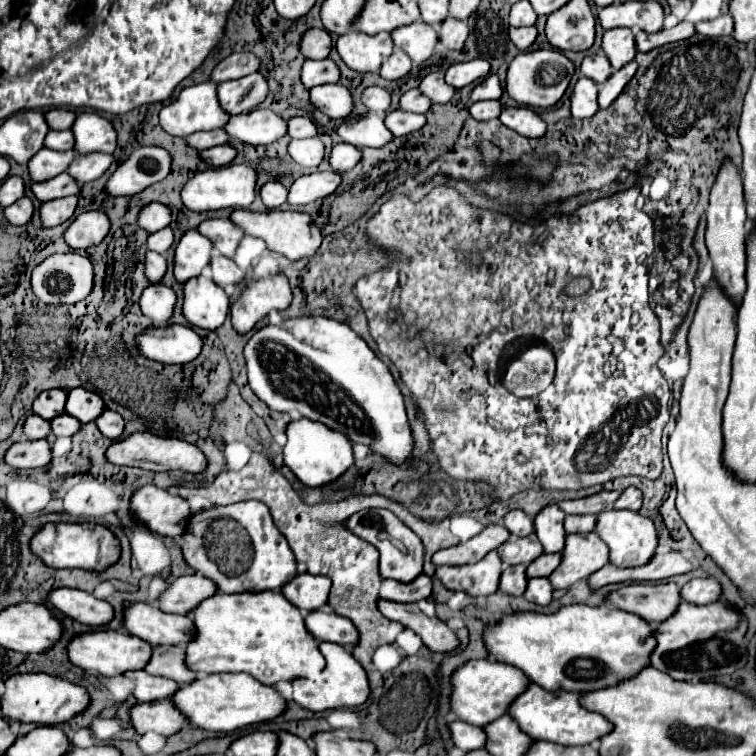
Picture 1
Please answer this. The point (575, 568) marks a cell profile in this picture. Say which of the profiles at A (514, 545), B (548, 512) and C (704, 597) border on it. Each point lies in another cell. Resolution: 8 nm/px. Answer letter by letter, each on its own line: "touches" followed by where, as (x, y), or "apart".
A: apart
B: touches (563, 542)
C: apart

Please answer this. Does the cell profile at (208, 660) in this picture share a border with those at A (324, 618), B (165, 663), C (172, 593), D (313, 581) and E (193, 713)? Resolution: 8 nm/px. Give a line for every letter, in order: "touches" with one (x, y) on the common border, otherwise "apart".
A: touches (308, 630)
B: touches (185, 662)
C: touches (201, 601)
D: touches (291, 603)
E: touches (237, 671)

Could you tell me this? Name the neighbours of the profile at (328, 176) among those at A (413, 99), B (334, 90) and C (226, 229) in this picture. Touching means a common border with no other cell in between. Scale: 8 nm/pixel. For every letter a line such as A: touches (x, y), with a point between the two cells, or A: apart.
A: apart
B: apart
C: apart

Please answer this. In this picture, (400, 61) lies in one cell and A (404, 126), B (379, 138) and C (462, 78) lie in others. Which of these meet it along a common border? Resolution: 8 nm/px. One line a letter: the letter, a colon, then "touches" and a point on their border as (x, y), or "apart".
A: apart
B: apart
C: apart

